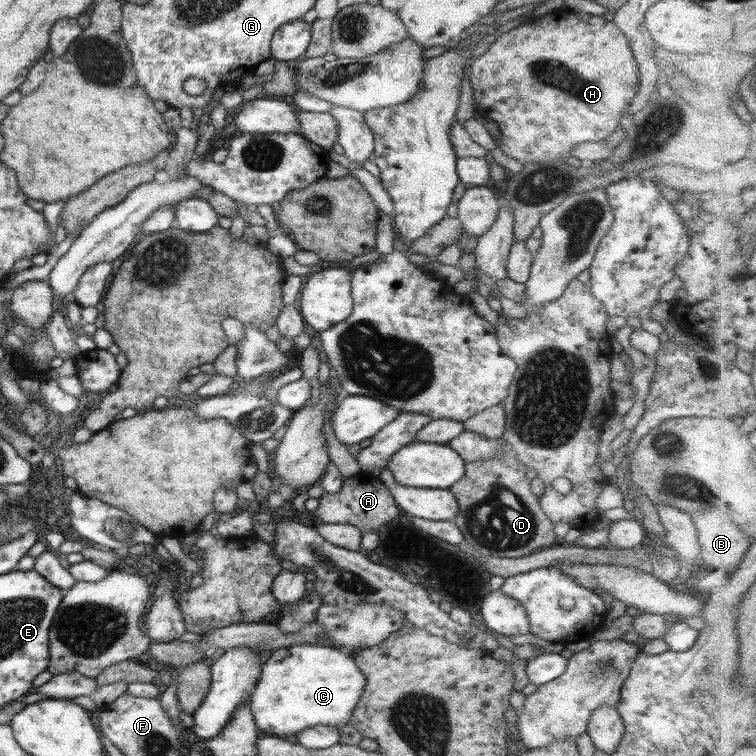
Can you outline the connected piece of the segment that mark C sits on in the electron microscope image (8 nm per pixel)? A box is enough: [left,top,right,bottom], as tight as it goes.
[249,644,366,739]

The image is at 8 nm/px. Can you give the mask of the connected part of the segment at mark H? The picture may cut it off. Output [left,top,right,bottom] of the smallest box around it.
[470,6,640,164]

